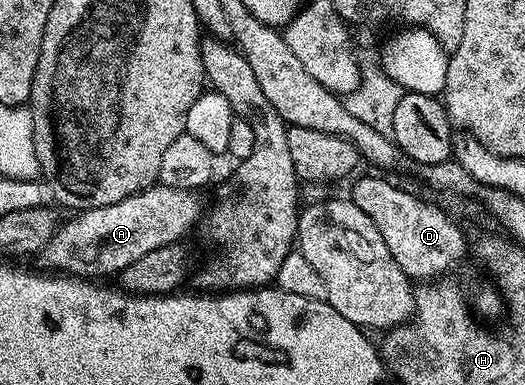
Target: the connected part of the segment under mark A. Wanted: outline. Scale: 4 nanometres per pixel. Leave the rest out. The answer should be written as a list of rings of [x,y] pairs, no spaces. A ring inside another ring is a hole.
[[[159,182],[152,188],[145,188],[139,194],[131,194],[131,198],[123,198],[123,202],[115,202],[111,206],[99,206],[78,211],[69,221],[58,223],[51,242],[39,253],[46,269],[57,274],[68,274],[82,278],[105,278],[101,276],[116,277],[131,262],[139,262],[143,254],[151,254],[159,246],[175,244],[186,239],[185,235],[197,224],[197,219],[202,219],[201,200],[196,191],[175,190],[163,186]]]

